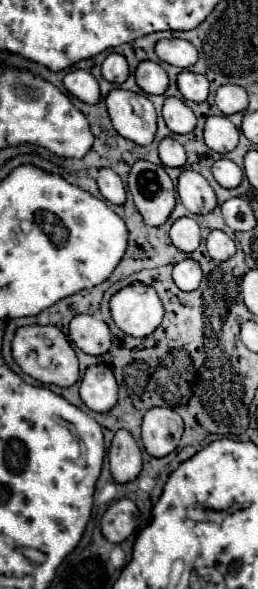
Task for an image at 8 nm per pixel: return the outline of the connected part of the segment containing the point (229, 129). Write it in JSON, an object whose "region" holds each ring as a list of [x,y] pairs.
{"region":[[[208,116],[204,124],[204,142],[218,154],[228,154],[238,144],[238,128],[228,116]]]}

